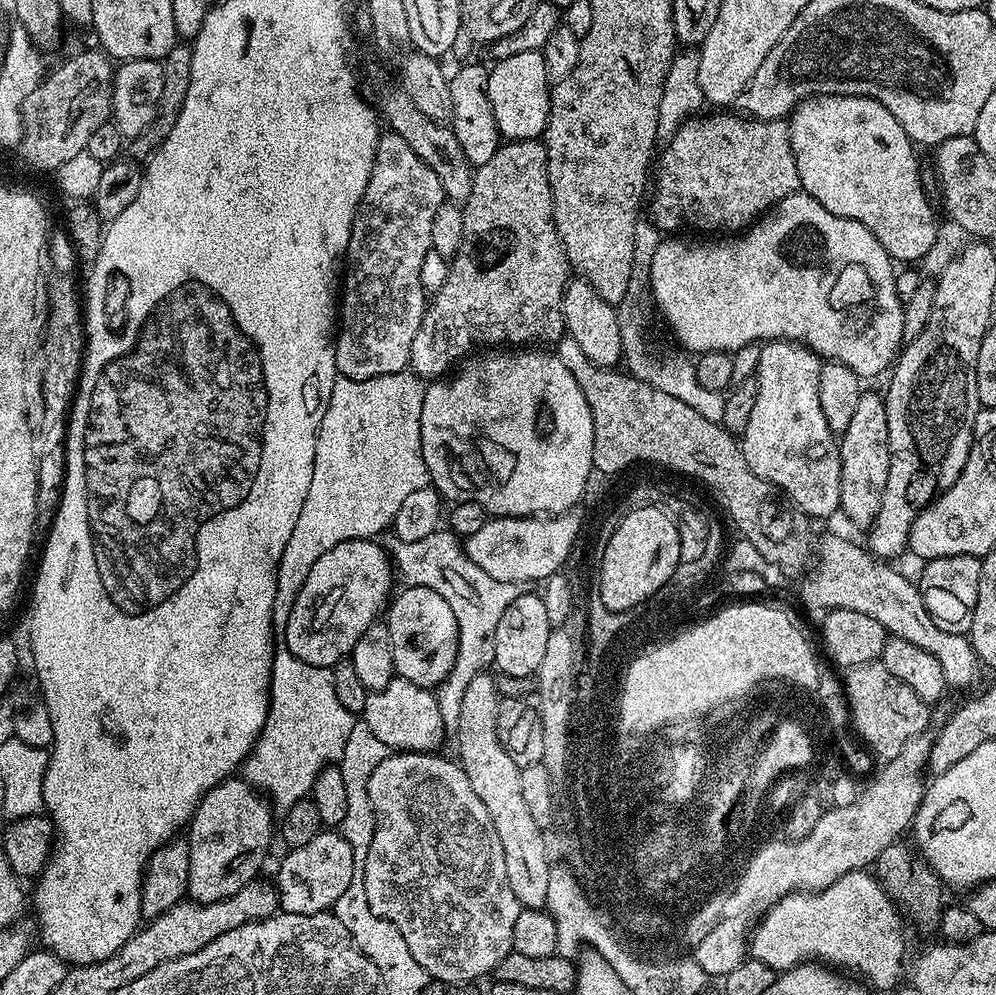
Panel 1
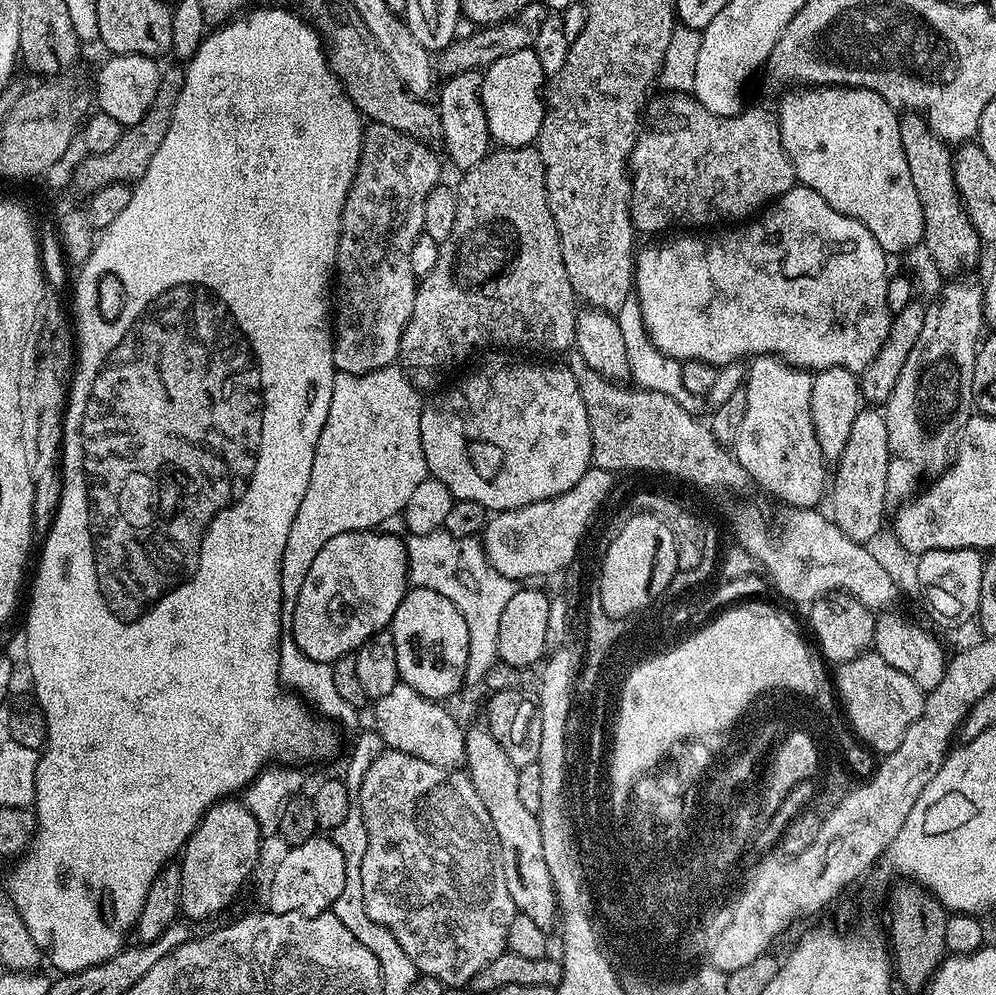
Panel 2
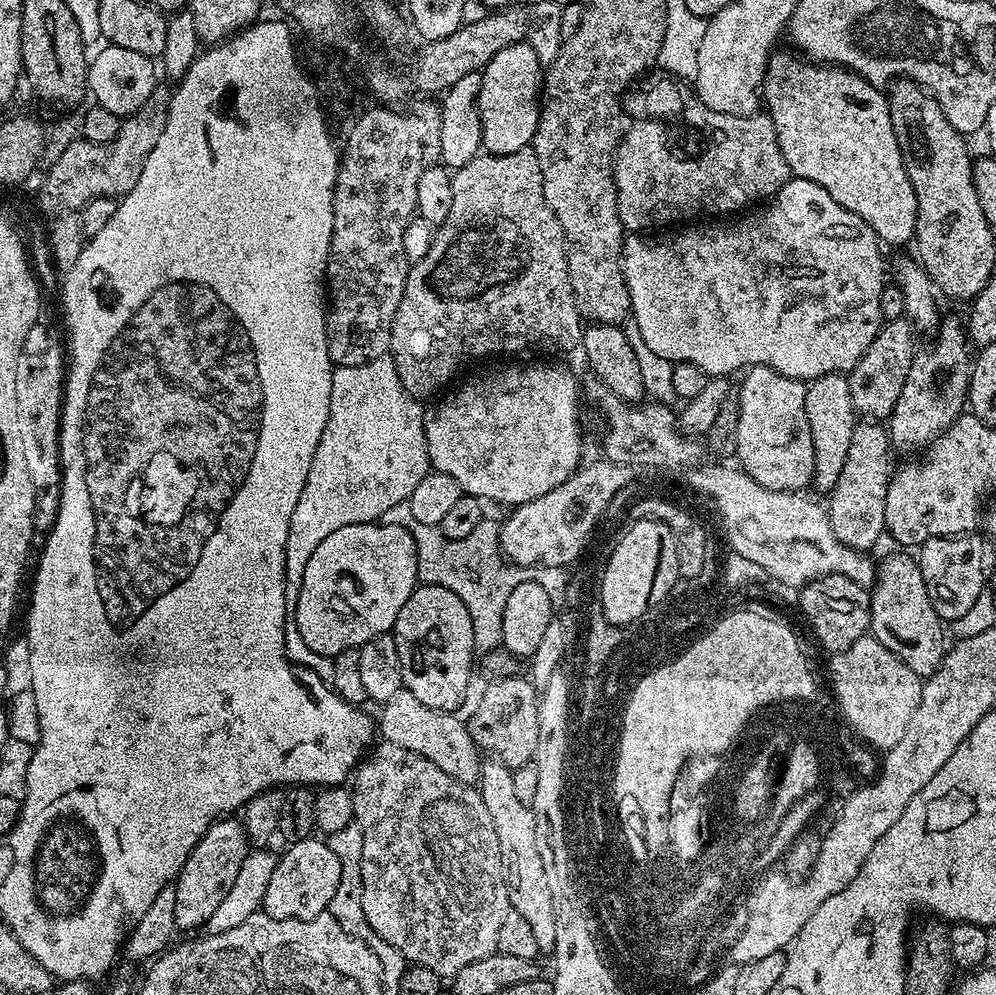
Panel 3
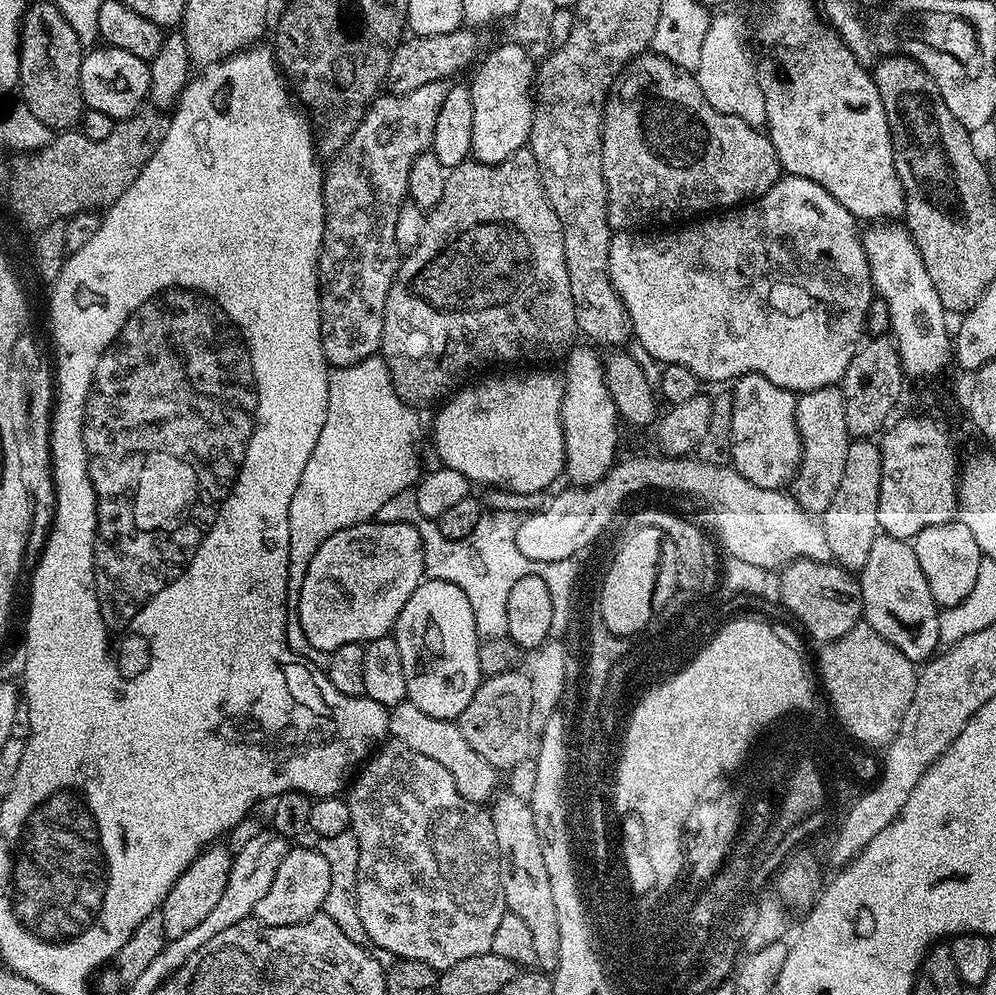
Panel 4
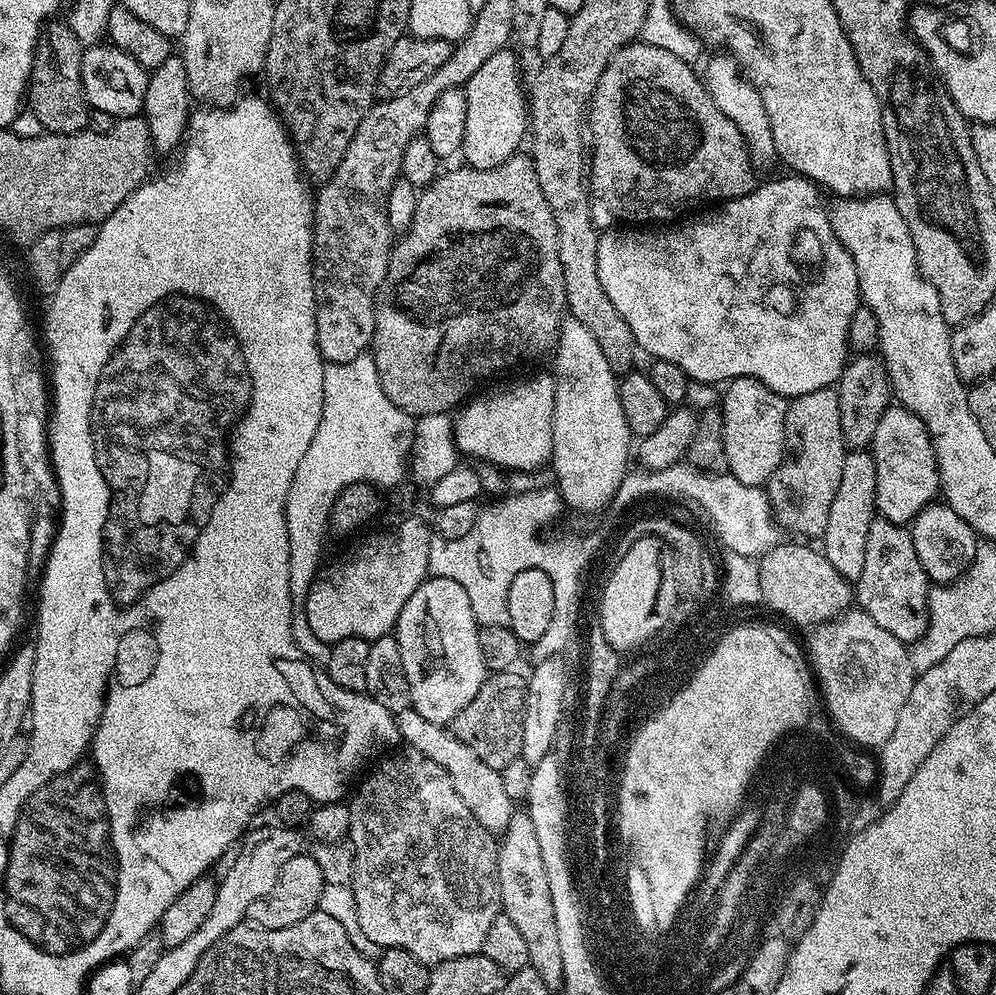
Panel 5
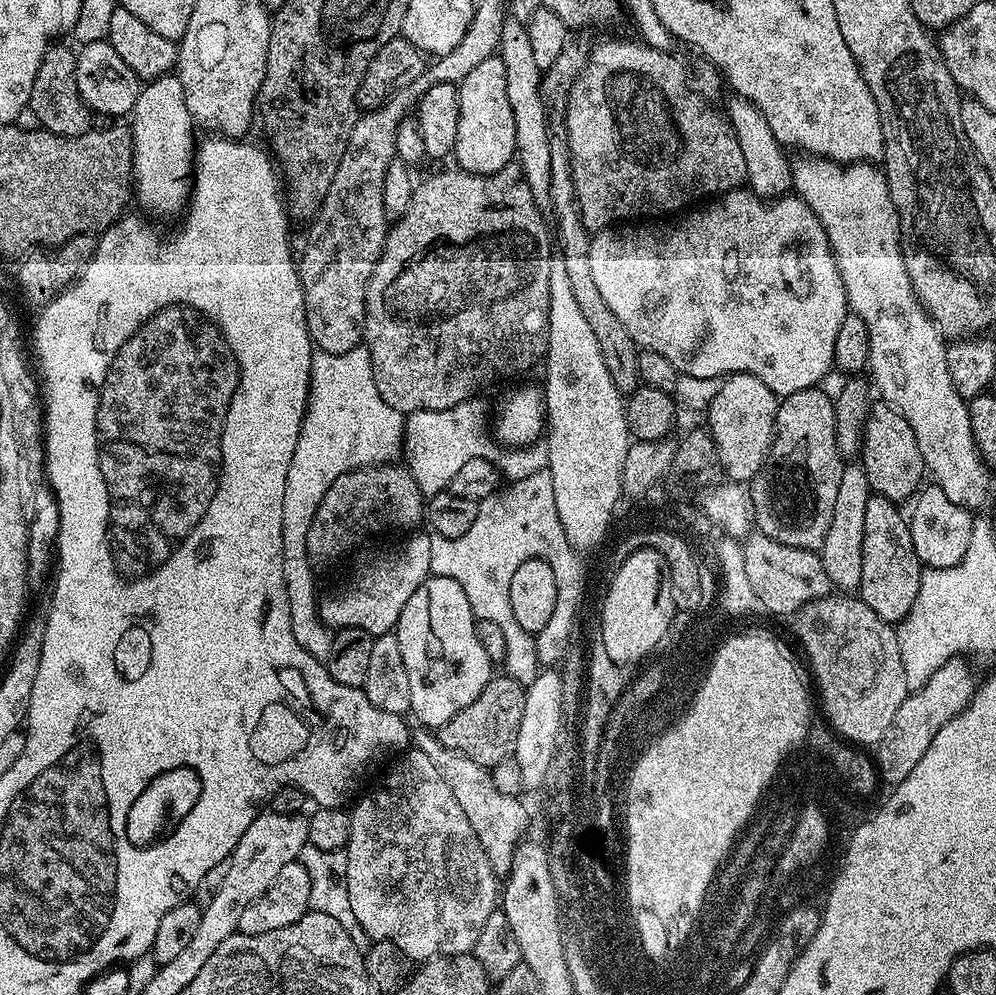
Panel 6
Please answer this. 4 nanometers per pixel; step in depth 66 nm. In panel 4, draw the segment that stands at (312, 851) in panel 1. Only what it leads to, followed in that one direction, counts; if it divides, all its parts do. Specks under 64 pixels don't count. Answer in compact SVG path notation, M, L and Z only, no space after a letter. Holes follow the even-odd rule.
M292 846L286 858L282 858L282 866L278 866L270 890L266 890L266 895L258 901L254 916L266 926L294 926L317 915L323 909L326 894L330 894L330 865L326 858L322 858L315 847Z

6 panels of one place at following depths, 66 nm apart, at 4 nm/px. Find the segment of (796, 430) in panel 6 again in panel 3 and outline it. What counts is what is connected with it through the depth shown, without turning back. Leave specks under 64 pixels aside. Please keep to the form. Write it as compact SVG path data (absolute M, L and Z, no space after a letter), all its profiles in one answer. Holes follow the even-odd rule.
M831 372L807 385L806 422L810 422L810 438L814 440L812 479L815 487L820 487L824 494L828 494L838 482L838 474L842 474L842 462L846 462L846 454L850 451L850 437L858 423L858 415L851 402L847 375Z

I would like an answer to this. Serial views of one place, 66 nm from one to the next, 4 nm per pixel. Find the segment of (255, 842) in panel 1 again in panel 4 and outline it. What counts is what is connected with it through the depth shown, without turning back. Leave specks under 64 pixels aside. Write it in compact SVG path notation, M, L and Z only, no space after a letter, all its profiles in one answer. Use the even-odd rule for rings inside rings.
M227 843L209 844L199 852L194 862L190 862L190 866L178 878L178 882L174 882L160 908L169 940L182 938L182 934L190 934L190 930L199 926L210 915L210 910L214 910L214 905L221 900L222 893L226 891L226 882L230 882L232 857L233 852Z

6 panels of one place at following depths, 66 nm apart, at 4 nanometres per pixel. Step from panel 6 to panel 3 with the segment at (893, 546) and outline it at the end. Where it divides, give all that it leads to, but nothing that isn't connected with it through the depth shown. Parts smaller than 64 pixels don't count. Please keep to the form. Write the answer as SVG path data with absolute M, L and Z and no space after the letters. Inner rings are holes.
M907 553L890 556L877 567L876 582L870 592L870 634L921 678L932 676L944 660L943 621L926 590L919 563Z

